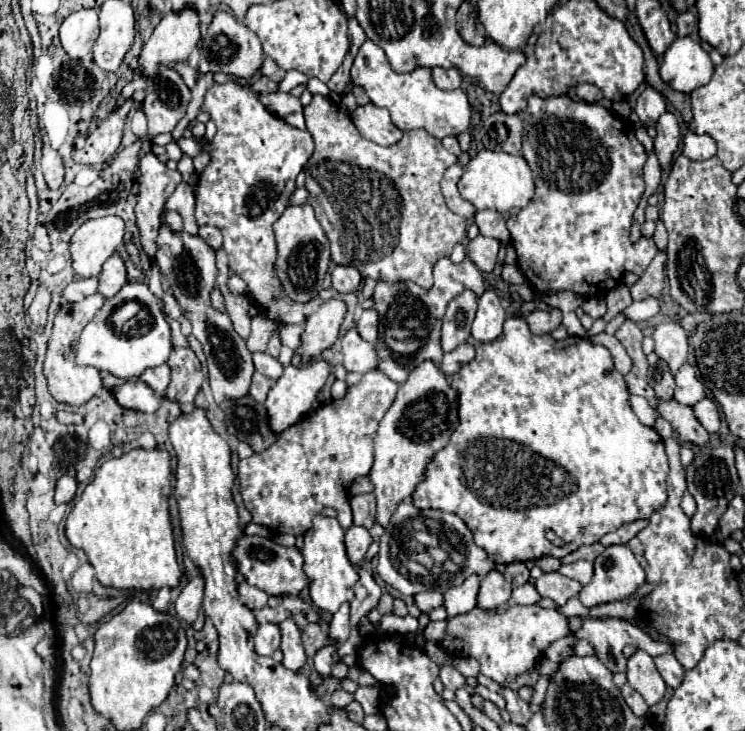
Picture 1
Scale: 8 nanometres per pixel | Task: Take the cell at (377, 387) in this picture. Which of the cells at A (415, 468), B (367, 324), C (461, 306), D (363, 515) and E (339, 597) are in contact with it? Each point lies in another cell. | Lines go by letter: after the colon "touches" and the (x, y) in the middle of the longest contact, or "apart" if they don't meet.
A: touches (378, 427)
B: apart
C: apart
D: touches (351, 510)
E: touches (311, 524)

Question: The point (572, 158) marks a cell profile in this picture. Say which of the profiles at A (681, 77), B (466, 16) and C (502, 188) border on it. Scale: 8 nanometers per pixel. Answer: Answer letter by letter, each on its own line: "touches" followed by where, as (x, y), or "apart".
A: apart
B: apart
C: touches (534, 185)

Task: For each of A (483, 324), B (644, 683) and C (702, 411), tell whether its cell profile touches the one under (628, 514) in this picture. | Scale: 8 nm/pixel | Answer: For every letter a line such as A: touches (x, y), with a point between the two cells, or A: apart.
A: touches (497, 336)
B: apart
C: apart

